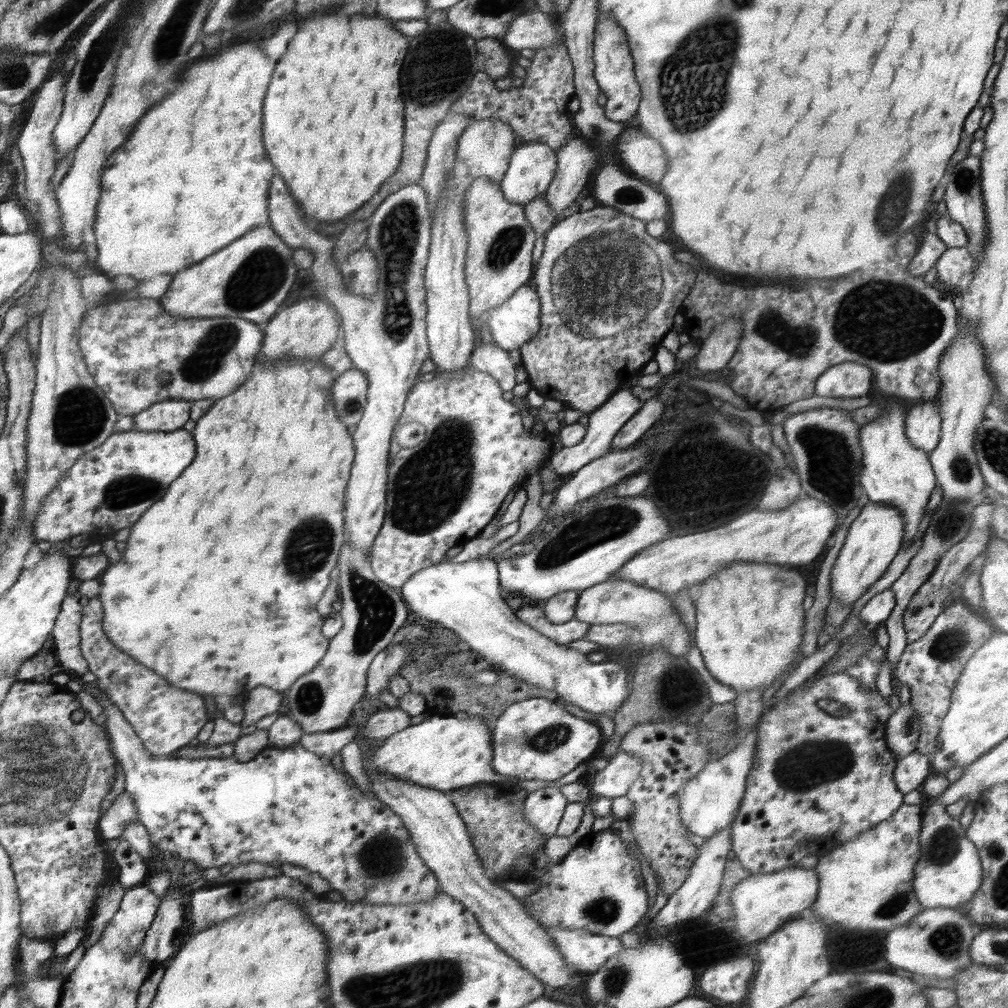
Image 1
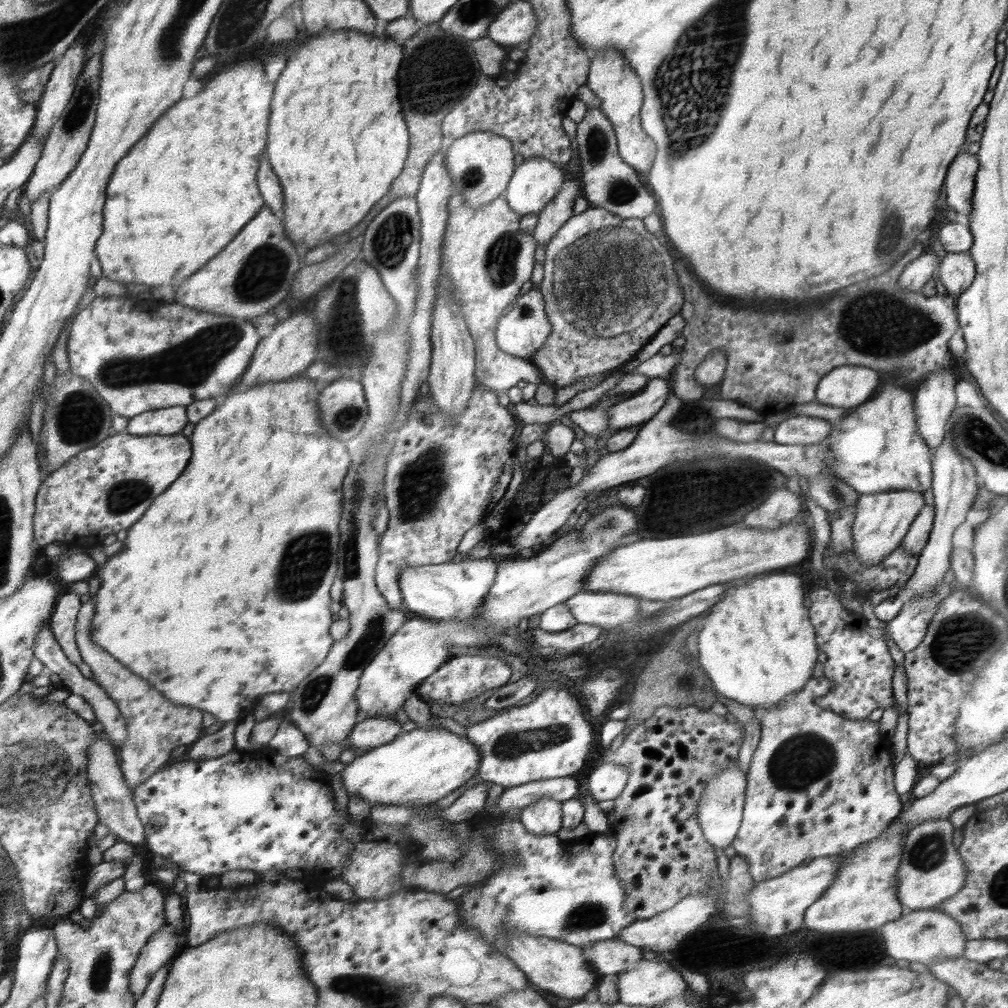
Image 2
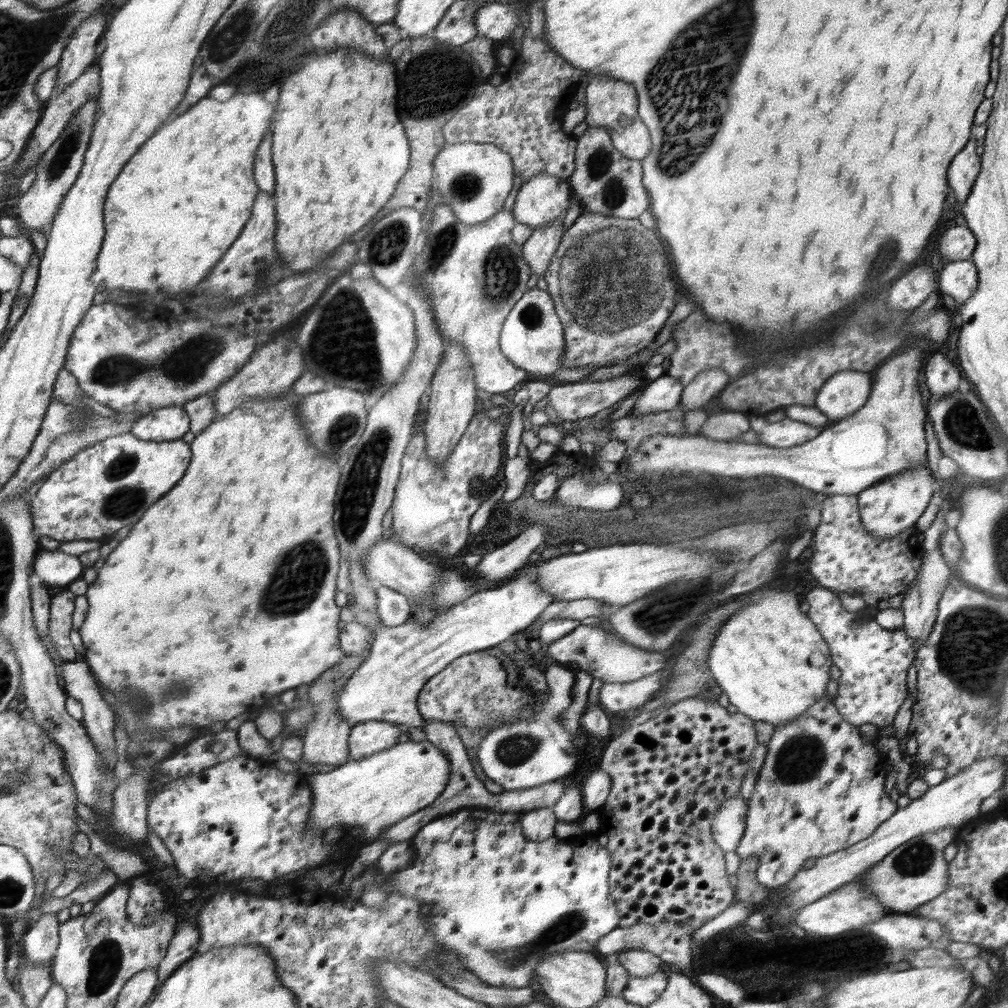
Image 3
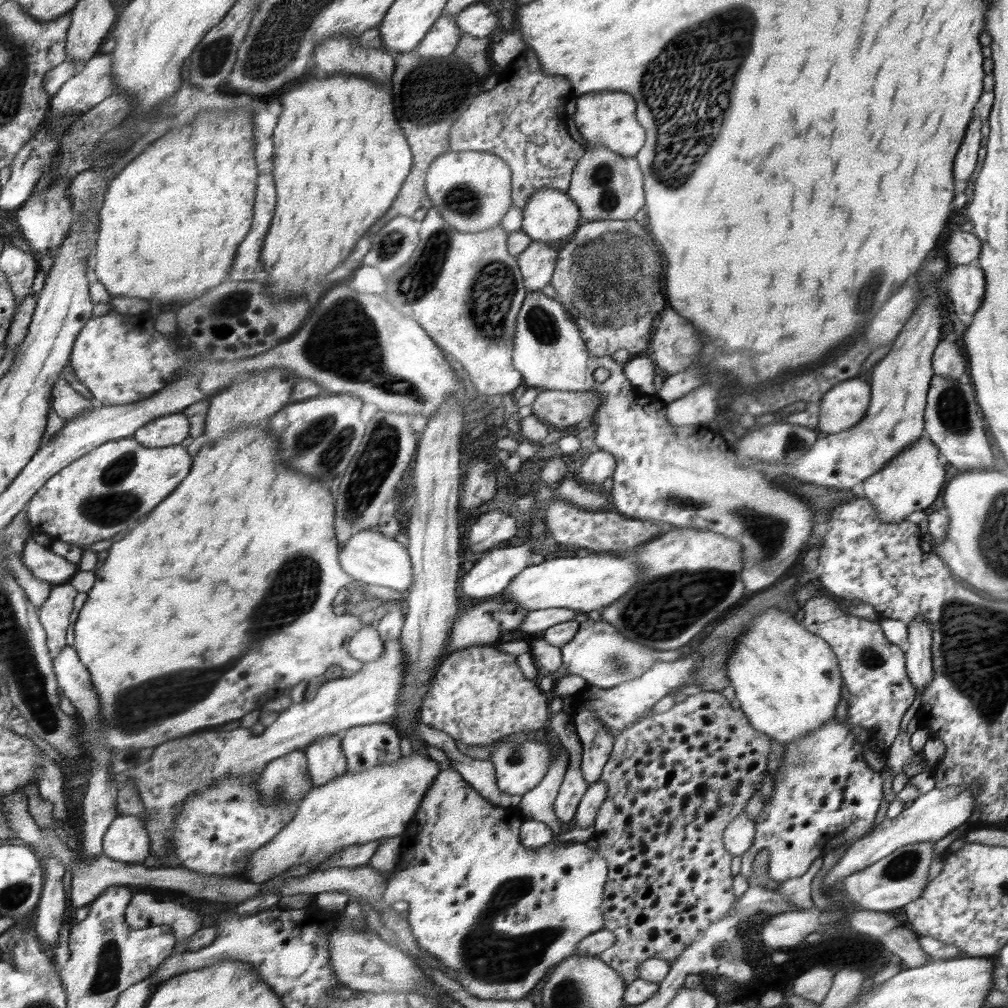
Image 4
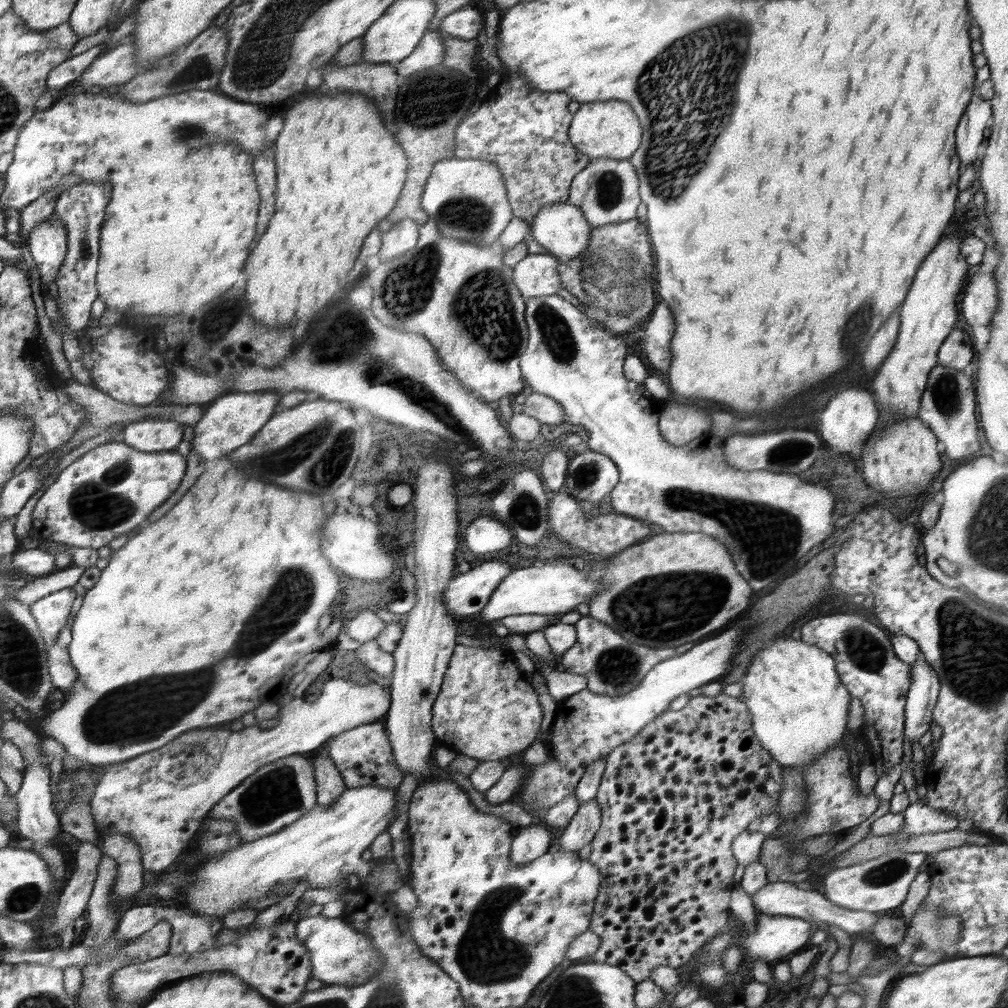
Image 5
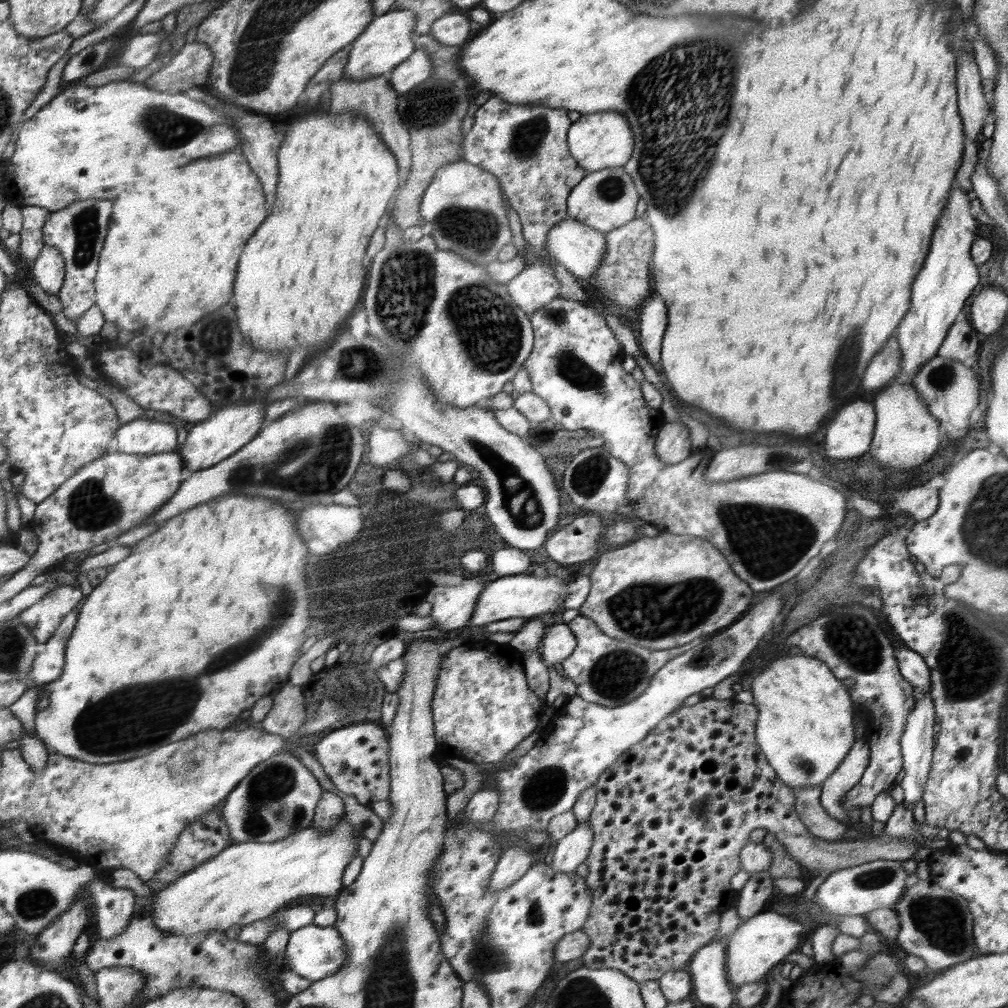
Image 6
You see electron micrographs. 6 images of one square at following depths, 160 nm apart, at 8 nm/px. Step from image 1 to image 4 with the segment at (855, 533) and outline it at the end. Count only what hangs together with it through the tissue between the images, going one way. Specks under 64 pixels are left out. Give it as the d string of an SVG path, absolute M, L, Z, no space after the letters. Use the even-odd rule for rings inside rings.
M920 437L884 464L880 472L863 482L865 498L870 500L876 517L887 523L902 522L916 510L925 510L938 498L944 486L944 470L938 463L939 448L927 437Z

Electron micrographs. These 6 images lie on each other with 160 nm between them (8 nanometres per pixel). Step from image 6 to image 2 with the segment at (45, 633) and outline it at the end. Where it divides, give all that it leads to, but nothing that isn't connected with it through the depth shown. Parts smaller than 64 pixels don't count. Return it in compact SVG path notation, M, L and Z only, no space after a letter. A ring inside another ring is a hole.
M73 592L65 593L55 604L54 614L49 620L55 639L60 643L67 659L76 666L82 664L80 652L74 642L74 624L76 614L79 614L78 610L80 610L80 595Z

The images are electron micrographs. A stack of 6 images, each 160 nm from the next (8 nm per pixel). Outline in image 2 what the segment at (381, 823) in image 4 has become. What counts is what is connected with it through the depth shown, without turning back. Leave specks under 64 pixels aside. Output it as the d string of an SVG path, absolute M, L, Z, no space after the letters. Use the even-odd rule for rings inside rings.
M425 726L416 728L411 732L400 734L392 743L367 751L361 756L356 756L352 762L338 773L344 790L349 798L362 798L370 807L378 804L398 805L412 807L412 805L428 805L440 798L448 796L456 788L462 786L472 777L478 777L479 764L482 762L482 752L468 741L468 738L457 736L448 732L444 727Z

